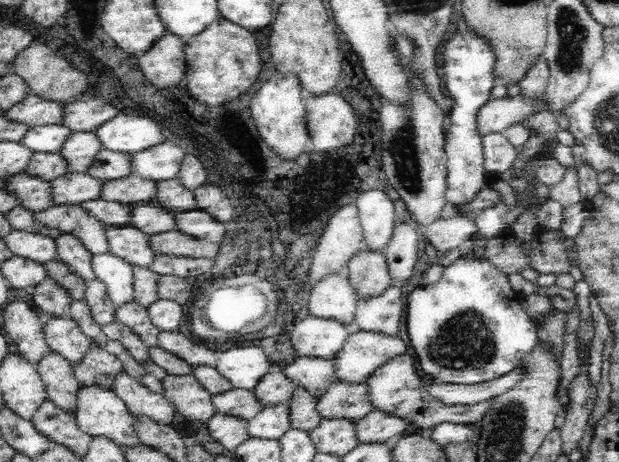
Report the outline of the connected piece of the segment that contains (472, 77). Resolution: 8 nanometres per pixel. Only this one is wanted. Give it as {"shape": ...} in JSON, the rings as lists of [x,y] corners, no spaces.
{"shape":[[[469,29],[453,33],[453,39],[445,45],[445,73],[443,81],[453,97],[455,105],[451,111],[451,127],[445,130],[445,163],[448,169],[446,200],[452,207],[459,209],[461,205],[475,199],[475,195],[486,186],[489,177],[484,172],[484,153],[482,137],[477,125],[477,114],[491,100],[490,91],[496,77],[496,50],[492,42],[479,34],[475,37]]]}

